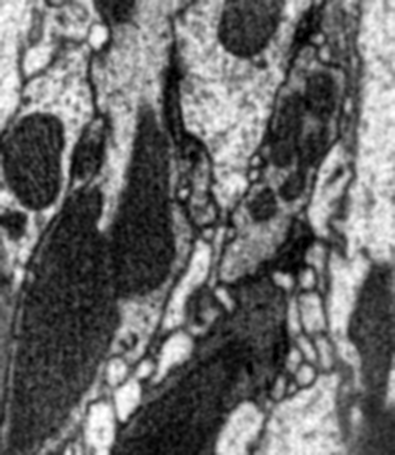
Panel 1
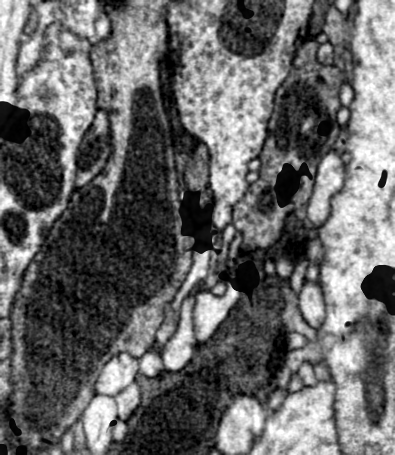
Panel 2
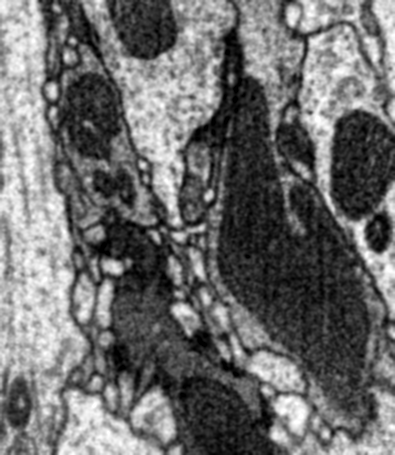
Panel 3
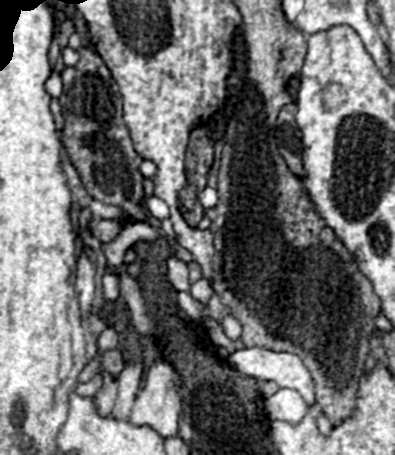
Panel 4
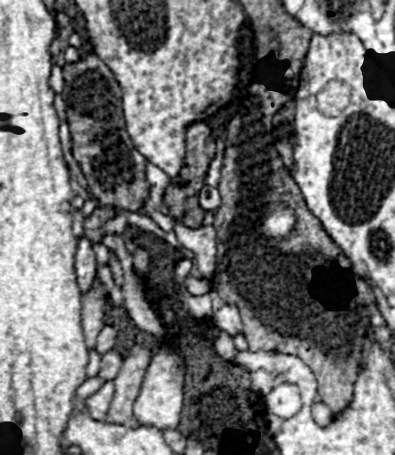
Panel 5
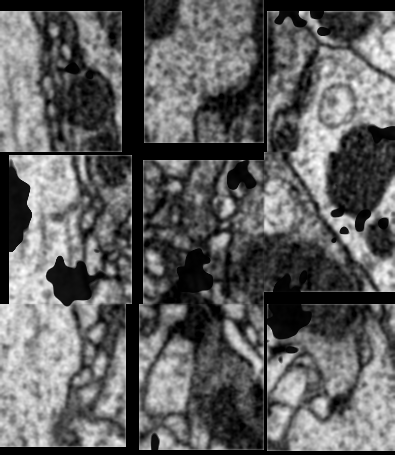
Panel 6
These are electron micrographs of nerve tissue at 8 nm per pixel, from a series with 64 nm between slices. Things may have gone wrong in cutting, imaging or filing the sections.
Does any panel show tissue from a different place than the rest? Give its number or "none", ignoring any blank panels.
none

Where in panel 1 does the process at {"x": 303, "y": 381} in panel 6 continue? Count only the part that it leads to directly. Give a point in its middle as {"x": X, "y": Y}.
{"x": 99, "y": 433}

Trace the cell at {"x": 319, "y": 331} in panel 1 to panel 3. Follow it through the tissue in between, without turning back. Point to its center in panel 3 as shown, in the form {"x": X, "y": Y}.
{"x": 84, "y": 295}

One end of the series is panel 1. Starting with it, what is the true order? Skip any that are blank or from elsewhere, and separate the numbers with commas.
1, 2, 3, 4, 5, 6

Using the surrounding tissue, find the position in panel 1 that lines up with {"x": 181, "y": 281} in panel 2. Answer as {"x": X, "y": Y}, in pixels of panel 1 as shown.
{"x": 181, "y": 281}

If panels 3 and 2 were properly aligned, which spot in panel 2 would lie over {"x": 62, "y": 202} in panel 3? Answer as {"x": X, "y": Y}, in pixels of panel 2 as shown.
{"x": 332, "y": 202}

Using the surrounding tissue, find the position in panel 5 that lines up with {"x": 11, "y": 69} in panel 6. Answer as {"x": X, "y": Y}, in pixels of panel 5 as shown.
{"x": 21, "y": 58}

